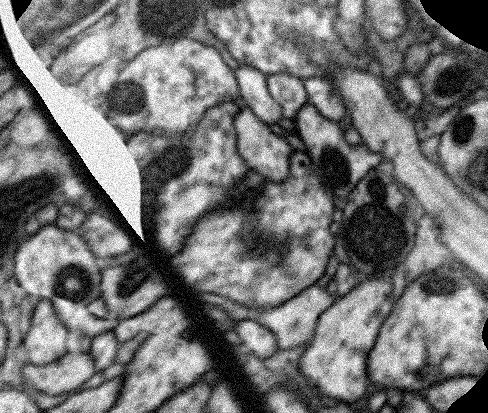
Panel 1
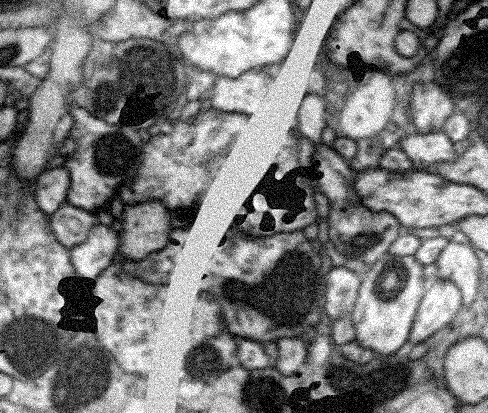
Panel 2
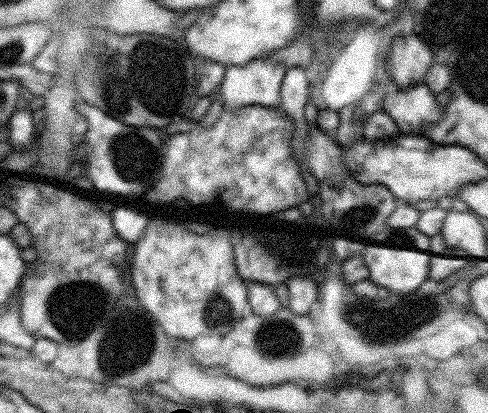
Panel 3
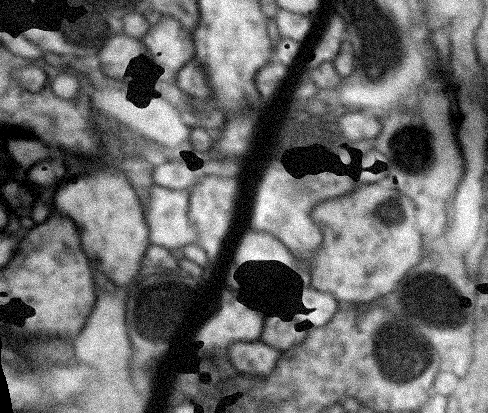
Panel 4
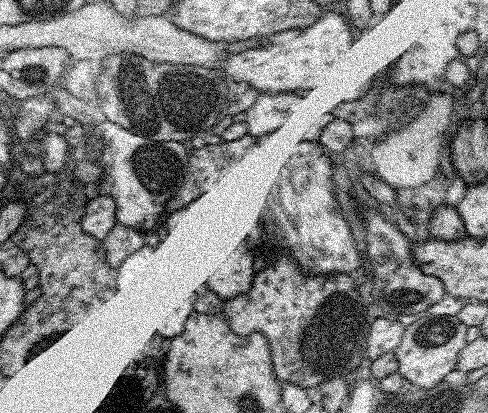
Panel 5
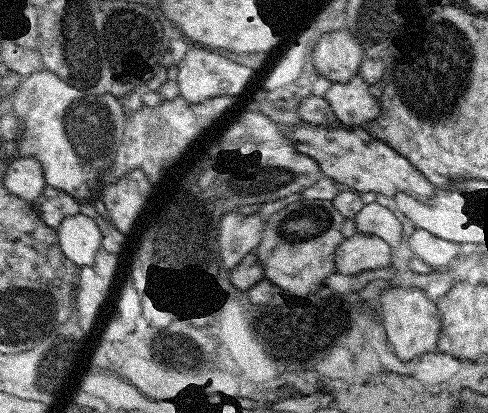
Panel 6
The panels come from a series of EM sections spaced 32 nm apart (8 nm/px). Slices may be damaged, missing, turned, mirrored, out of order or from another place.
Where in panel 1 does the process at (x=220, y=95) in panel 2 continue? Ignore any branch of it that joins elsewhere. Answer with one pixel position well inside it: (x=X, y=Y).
(x=294, y=319)

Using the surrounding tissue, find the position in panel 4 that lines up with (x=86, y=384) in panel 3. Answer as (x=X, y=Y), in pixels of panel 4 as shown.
(x=475, y=339)

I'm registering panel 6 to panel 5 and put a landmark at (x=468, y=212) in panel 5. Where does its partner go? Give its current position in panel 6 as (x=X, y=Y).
(x=335, y=100)

